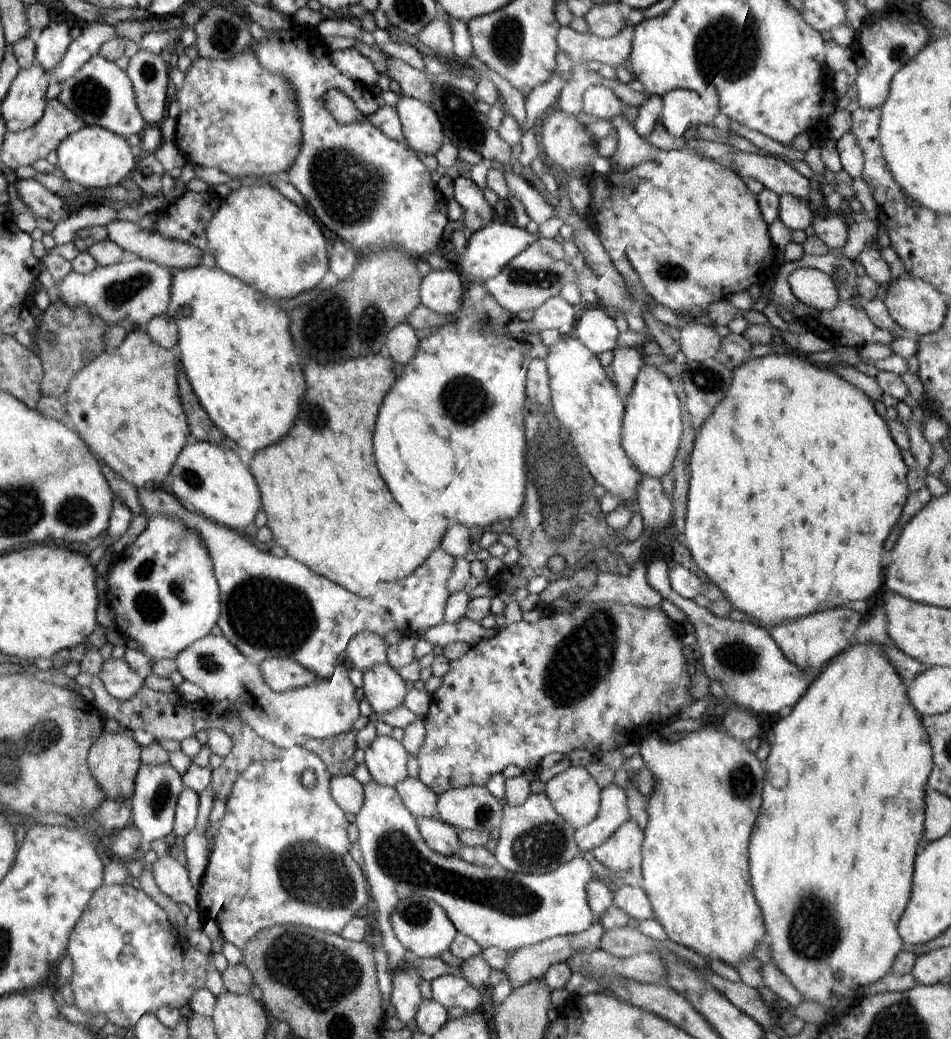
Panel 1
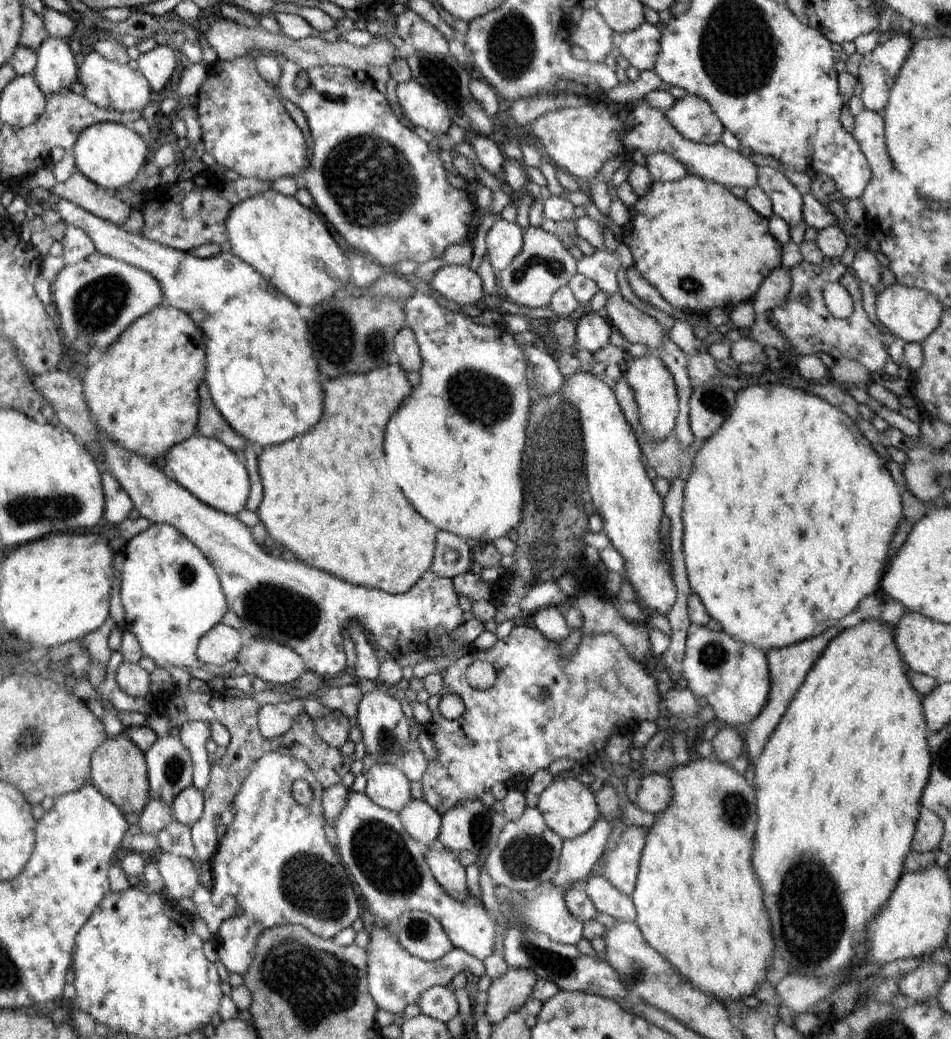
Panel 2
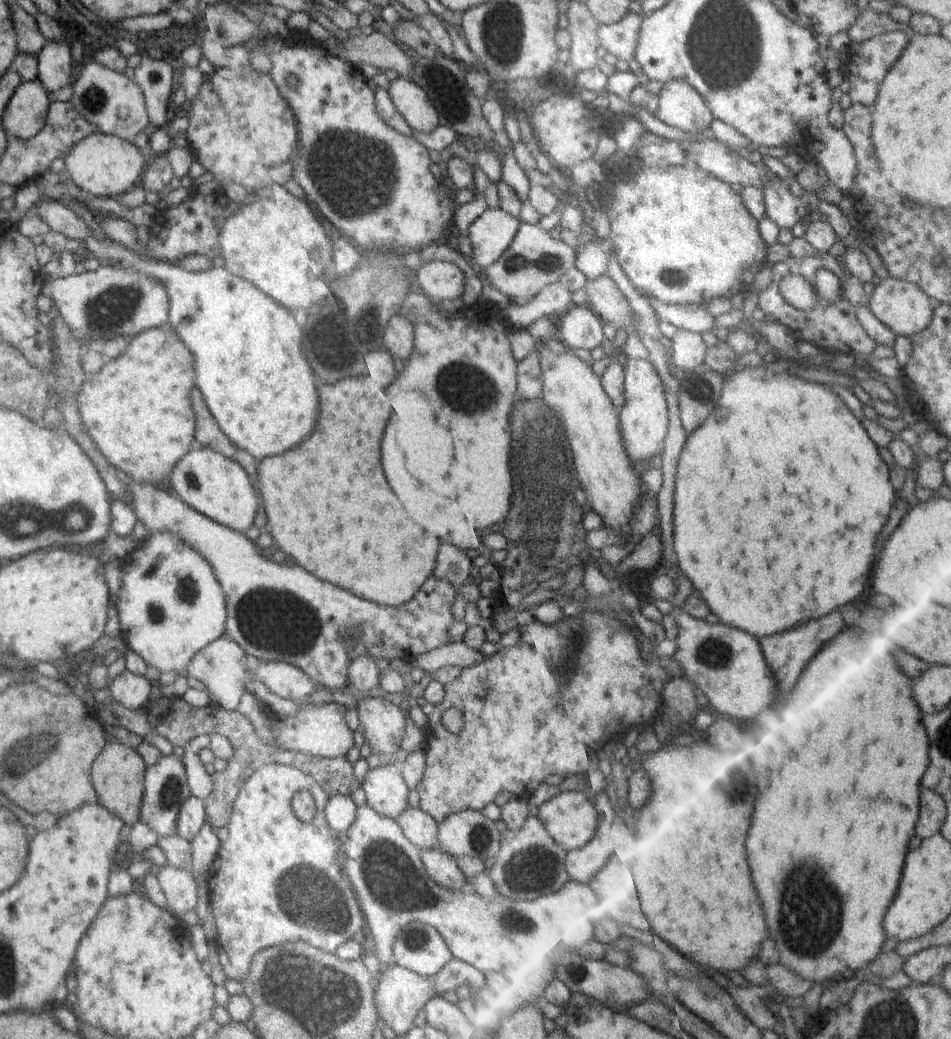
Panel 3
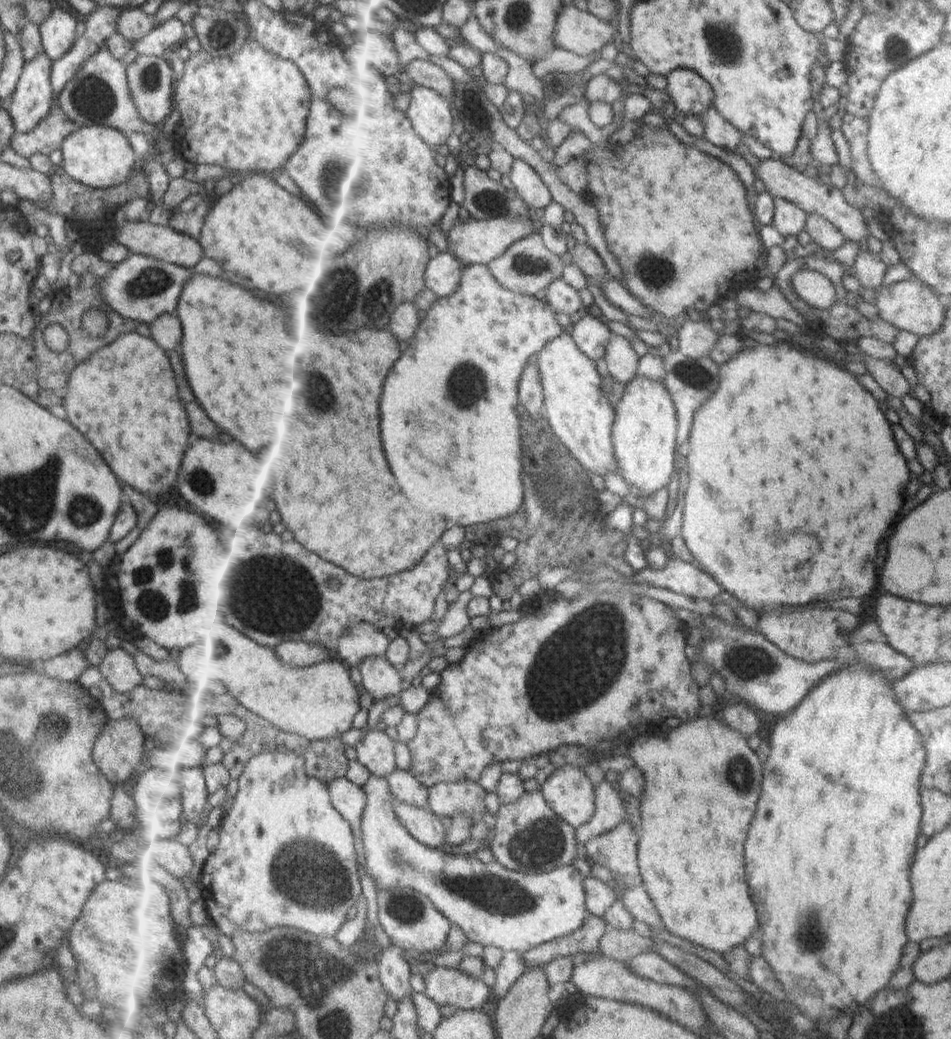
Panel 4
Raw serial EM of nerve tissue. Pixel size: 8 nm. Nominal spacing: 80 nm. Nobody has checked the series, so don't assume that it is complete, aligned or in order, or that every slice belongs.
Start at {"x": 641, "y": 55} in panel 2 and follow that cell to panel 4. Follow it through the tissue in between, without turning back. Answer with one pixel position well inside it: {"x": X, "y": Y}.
{"x": 577, "y": 31}

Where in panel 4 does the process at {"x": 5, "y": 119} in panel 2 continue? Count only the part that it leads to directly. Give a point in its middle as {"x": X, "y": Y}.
{"x": 30, "y": 104}

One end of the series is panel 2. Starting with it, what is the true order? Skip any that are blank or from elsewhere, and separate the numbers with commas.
2, 3, 1, 4

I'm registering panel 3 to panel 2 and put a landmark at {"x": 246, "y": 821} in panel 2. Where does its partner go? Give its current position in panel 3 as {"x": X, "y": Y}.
{"x": 246, "y": 835}

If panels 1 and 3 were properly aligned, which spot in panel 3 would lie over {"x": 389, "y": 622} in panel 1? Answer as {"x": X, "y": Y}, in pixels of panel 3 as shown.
{"x": 384, "y": 644}

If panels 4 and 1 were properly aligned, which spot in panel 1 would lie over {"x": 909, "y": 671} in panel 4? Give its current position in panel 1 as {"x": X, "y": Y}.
{"x": 912, "y": 671}

